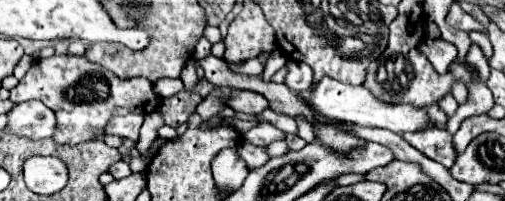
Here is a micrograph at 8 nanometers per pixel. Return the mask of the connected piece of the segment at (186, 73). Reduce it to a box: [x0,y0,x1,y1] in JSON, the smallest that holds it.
[180,58,198,90]

